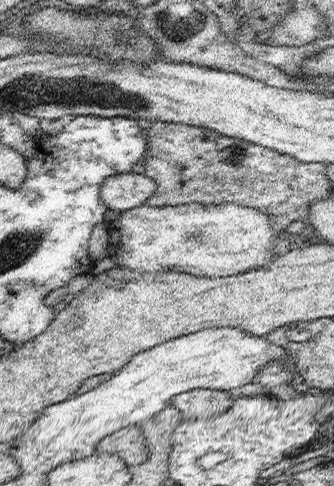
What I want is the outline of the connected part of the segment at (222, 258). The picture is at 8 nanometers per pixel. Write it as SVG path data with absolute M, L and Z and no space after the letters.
M224 202L220 206L202 206L202 204L188 204L188 206L138 206L124 210L118 222L110 224L110 238L108 238L108 256L116 260L118 272L142 272L142 274L154 274L160 272L160 268L174 268L174 272L192 274L196 278L226 278L244 274L250 270L260 270L274 262L278 256L282 256L276 250L276 242L284 240L282 236L288 234L286 230L274 230L272 218L256 208L238 206L234 202Z

